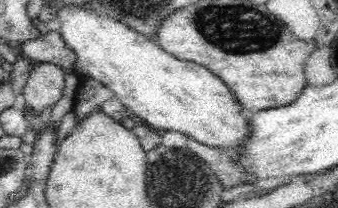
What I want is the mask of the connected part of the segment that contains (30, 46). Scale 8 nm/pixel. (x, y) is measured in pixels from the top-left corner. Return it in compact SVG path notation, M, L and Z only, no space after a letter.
M59 31L48 32L37 38L22 43L22 54L29 61L39 63L55 63L62 67L65 74L77 74L74 51L63 42Z

